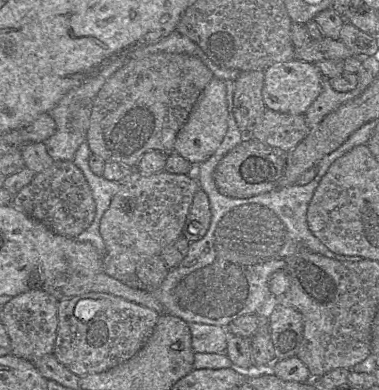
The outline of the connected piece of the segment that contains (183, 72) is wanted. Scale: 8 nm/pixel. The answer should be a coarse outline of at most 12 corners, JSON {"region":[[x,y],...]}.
{"region":[[125,56],[92,101],[85,139],[137,169],[175,153],[213,78],[199,58]]}

